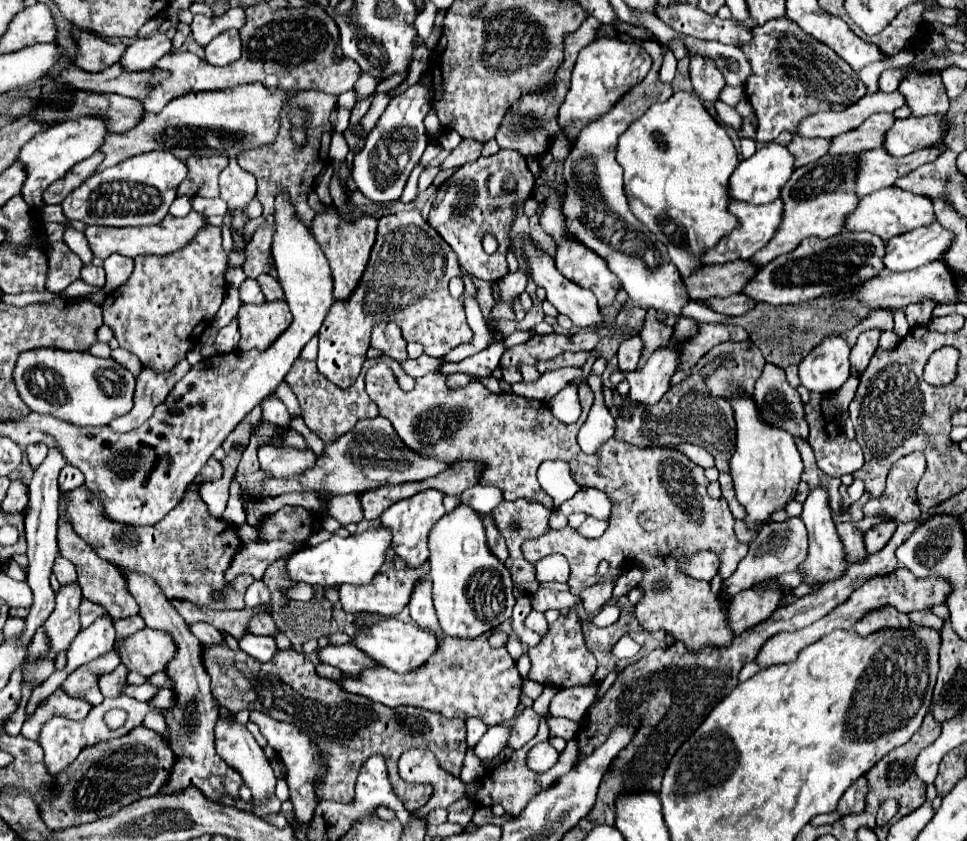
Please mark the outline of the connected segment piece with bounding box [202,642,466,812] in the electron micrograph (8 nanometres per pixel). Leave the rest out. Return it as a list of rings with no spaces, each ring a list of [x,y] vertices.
[[[226,642],[214,646],[204,644],[202,660],[208,676],[212,678],[212,694],[220,706],[230,712],[260,710],[276,720],[294,722],[300,730],[308,732],[312,740],[316,740],[324,756],[328,756],[324,758],[328,770],[324,772],[322,782],[322,800],[352,802],[358,770],[376,752],[384,754],[392,788],[408,812],[422,808],[430,800],[432,786],[408,784],[400,778],[396,764],[402,752],[410,748],[428,748],[446,772],[460,776],[466,754],[464,720],[448,720],[438,712],[428,712],[416,706],[388,708],[364,696],[348,694],[340,690],[334,680],[316,676],[314,664],[294,648],[278,650],[274,662],[258,662],[242,650],[230,650]]]

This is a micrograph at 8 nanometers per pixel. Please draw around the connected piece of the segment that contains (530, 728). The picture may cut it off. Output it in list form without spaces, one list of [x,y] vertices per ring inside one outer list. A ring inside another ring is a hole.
[[[524,708],[518,718],[510,724],[510,738],[508,738],[508,746],[512,750],[520,750],[538,730],[540,716],[532,710],[532,708]]]

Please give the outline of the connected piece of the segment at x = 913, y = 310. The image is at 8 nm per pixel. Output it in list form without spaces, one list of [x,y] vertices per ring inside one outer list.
[[[924,300],[920,304],[910,304],[904,314],[908,318],[908,324],[910,326],[916,326],[916,324],[928,324],[930,322],[930,310],[936,306],[936,302],[932,300]]]

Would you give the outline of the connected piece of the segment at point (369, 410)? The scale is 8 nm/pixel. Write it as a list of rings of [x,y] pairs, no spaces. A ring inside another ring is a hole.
[[[382,356],[382,358],[368,358],[362,366],[362,374],[358,376],[358,382],[354,382],[350,388],[346,390],[340,390],[338,386],[330,384],[324,376],[320,376],[320,372],[316,370],[314,362],[308,362],[308,360],[302,360],[302,358],[296,358],[296,364],[292,364],[290,372],[284,376],[284,382],[288,382],[288,386],[292,388],[292,392],[298,396],[298,402],[300,402],[300,408],[302,408],[302,418],[306,422],[306,426],[316,432],[326,444],[330,444],[332,440],[336,440],[338,436],[342,436],[344,432],[352,430],[356,426],[358,420],[364,420],[364,418],[374,418],[378,416],[378,406],[370,400],[370,396],[366,394],[364,390],[364,374],[366,370],[376,364],[376,362],[384,362],[388,364],[397,378],[400,388],[404,391],[410,391],[414,388],[414,378],[410,378],[396,360],[388,358],[388,356]]]

